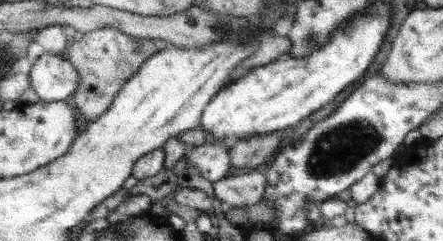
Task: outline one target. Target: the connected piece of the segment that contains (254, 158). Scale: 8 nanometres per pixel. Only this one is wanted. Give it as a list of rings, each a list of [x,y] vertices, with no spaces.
[[[291,128],[278,130],[239,140],[232,149],[229,149],[230,166],[250,167],[254,170],[292,139],[290,130]]]

